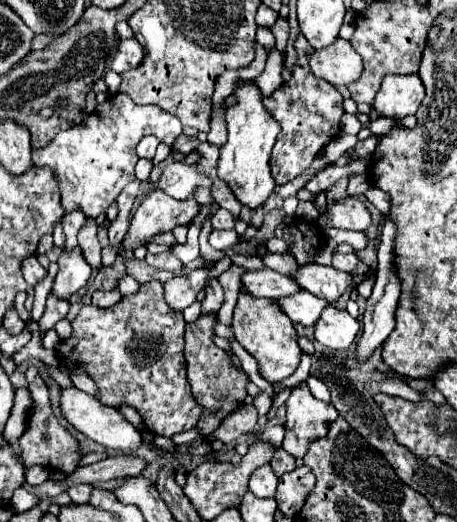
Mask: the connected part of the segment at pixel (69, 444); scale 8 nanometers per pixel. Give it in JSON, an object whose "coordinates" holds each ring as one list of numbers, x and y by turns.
{"coordinates":[[29,366,27,372,27,382,29,382,29,392,33,398,33,408,31,408,31,416,29,416,29,426,25,430,25,434,19,438,19,446,21,446,21,462,25,466,43,466,47,470,61,470,61,472,73,472,77,468,77,462,81,460,81,454,77,452,77,442,75,438,59,424,59,420,53,416,51,404,49,404,49,392,45,382,39,378,37,368]]}

